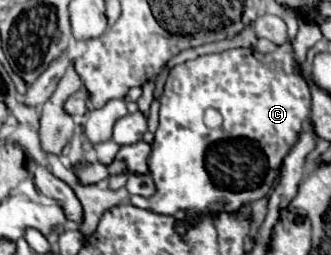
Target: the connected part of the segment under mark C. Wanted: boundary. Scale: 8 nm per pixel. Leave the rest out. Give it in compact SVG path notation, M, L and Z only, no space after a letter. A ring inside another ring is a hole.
M289 41L279 45L275 53L259 57L259 61L253 49L229 49L217 55L201 55L193 61L175 65L167 77L159 101L159 127L155 131L149 155L149 175L157 189L151 197L131 197L131 205L163 215L185 211L187 219L175 223L175 231L179 235L185 233L187 223L195 221L203 213L227 211L235 215L241 207L267 197L279 179L279 169L285 155L297 143L303 123L311 111L309 85L301 75ZM207 107L215 107L221 111L223 125L219 129L205 127L203 113ZM239 139L247 139L257 145L235 145L235 141L239 143Z

